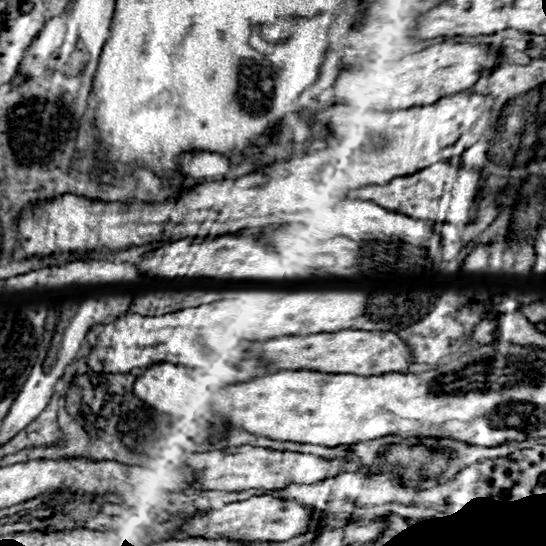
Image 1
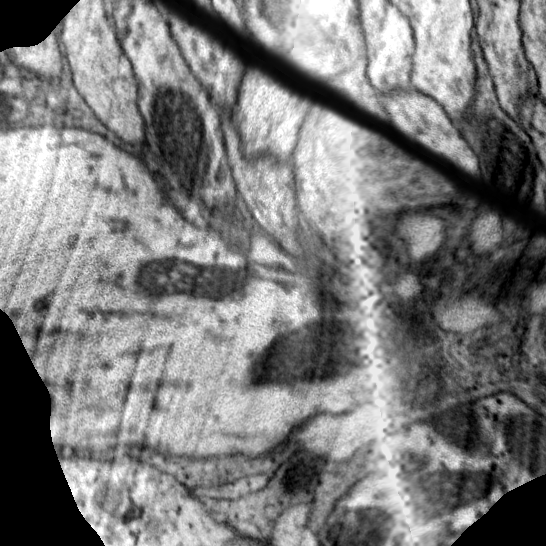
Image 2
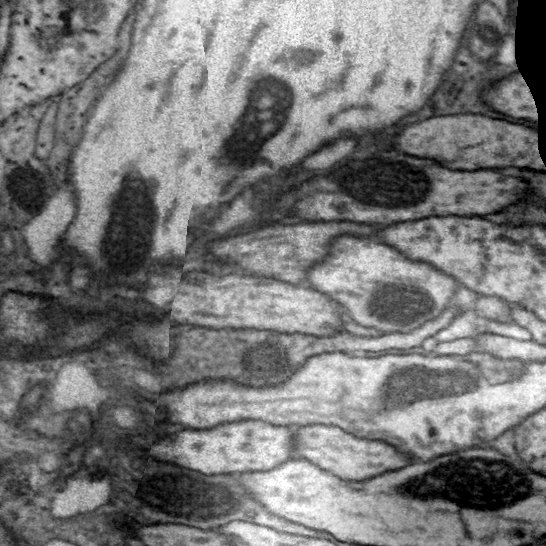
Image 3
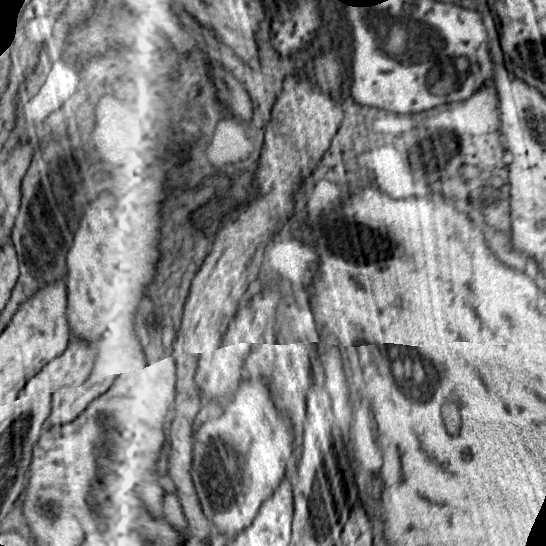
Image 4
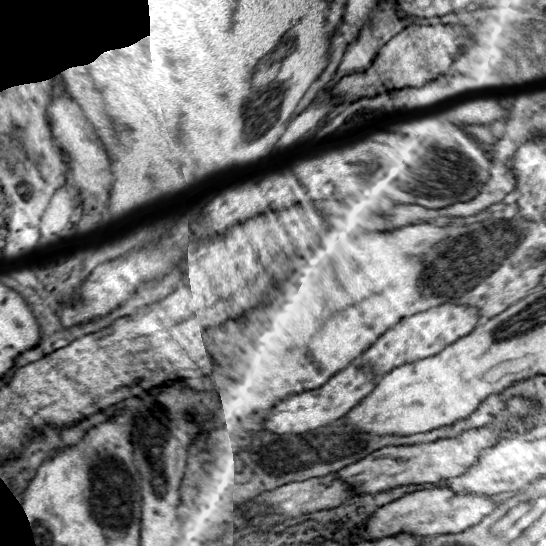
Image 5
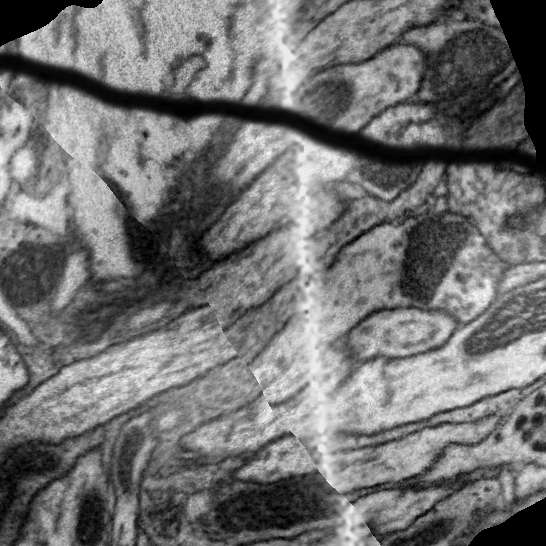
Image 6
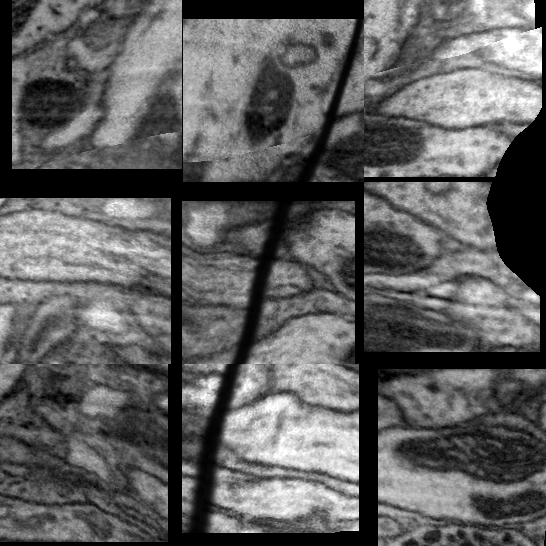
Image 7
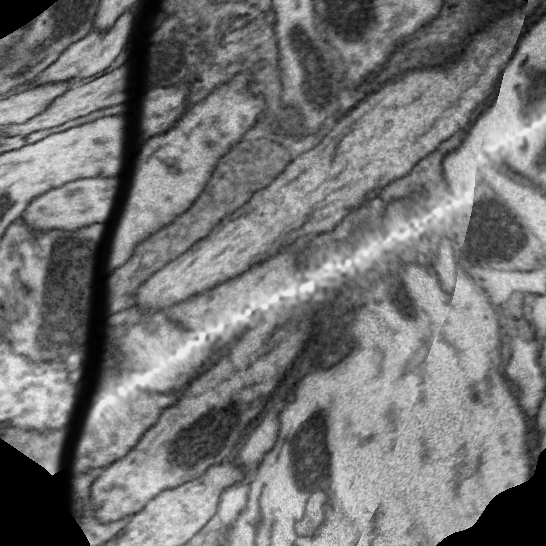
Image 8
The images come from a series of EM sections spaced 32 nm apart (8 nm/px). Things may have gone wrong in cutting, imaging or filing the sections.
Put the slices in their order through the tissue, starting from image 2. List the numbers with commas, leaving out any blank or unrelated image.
2, 3, 4, 7, 6, 8, 5, 1

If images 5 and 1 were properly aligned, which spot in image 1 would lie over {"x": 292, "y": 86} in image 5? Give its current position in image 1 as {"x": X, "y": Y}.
{"x": 283, "y": 79}

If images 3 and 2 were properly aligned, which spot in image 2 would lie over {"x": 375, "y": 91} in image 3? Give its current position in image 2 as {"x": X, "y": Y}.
{"x": 107, "y": 185}

